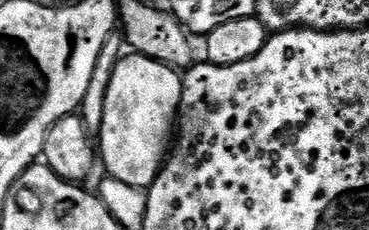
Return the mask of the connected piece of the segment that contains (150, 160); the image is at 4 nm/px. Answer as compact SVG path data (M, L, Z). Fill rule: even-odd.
M134 52L119 61L117 68L113 68L113 80L109 80L109 92L105 92L105 120L97 135L97 154L101 166L107 169L110 177L142 190L155 183L173 142L182 95L183 80L176 67L166 66Z

